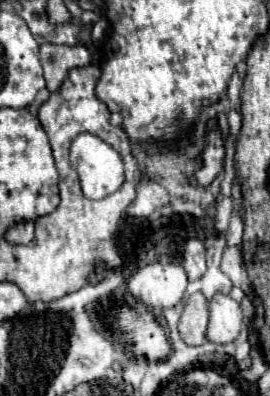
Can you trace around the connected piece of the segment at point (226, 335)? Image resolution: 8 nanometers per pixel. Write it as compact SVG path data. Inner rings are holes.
M217 293L209 301L209 329L207 339L211 343L231 343L239 337L243 327L241 307L229 295Z

